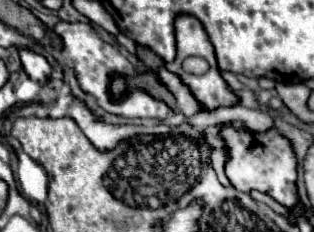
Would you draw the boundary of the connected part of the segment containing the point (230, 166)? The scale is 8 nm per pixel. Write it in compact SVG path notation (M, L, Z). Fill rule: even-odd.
M224 128L222 138L226 142L226 148L230 150L228 164L226 164L226 176L230 178L232 186L250 192L250 190L260 190L270 194L274 200L284 204L288 210L298 202L298 192L296 192L296 156L290 148L290 142L280 136L276 130L268 130L266 134L256 134L248 130L234 130L234 128Z

